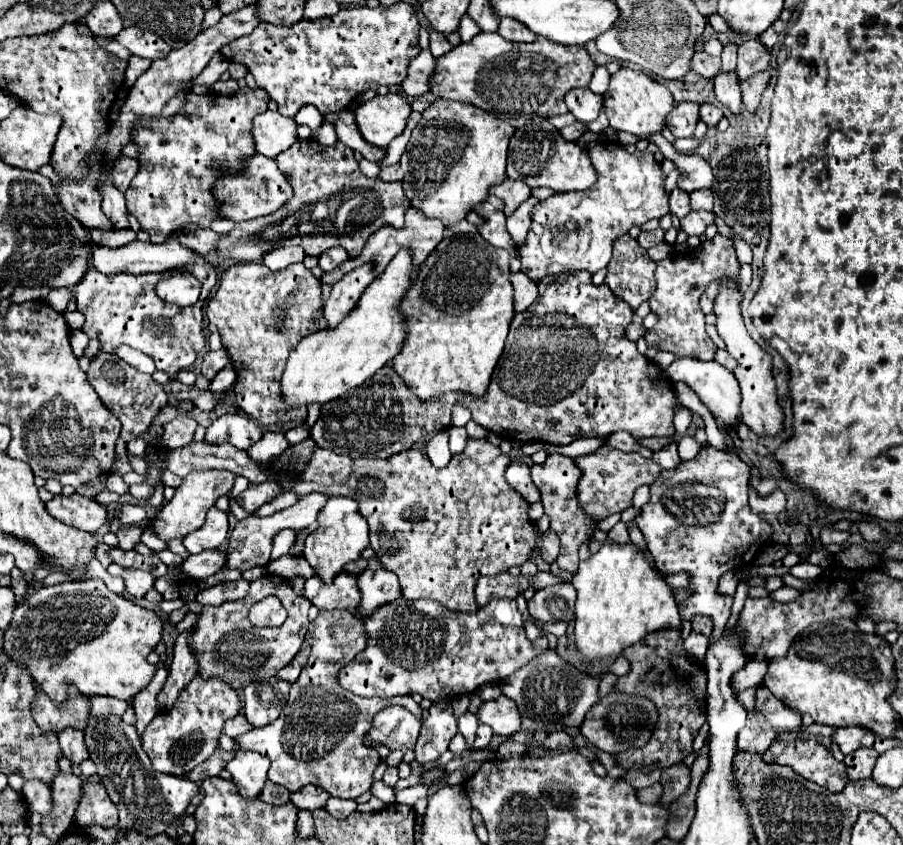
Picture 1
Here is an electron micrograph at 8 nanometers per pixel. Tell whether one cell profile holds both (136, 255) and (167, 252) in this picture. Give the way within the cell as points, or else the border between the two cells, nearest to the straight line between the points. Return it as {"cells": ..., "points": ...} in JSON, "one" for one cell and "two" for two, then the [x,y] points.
{"cells":"one","points":[[151,255]]}

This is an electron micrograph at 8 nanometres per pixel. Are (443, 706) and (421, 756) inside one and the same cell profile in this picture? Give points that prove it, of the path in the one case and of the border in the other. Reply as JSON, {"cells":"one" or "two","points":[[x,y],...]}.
{"cells":"one","points":[[435,714],[419,748]]}

